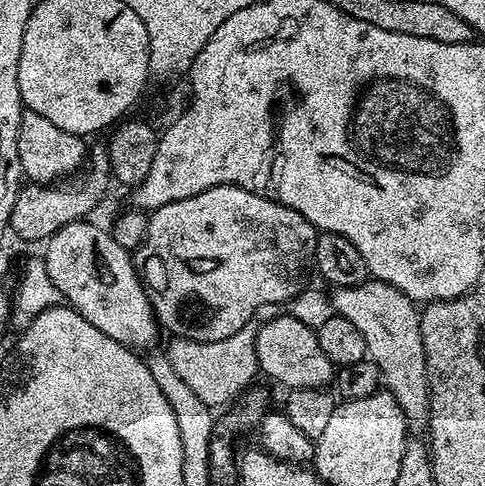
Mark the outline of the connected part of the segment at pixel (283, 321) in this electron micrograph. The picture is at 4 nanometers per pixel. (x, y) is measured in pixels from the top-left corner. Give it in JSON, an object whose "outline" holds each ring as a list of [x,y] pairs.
{"outline":[[[290,313],[277,315],[258,326],[255,352],[258,354],[260,374],[278,379],[285,389],[298,387],[328,388],[335,379],[335,364],[319,349],[316,330],[303,324]]]}

